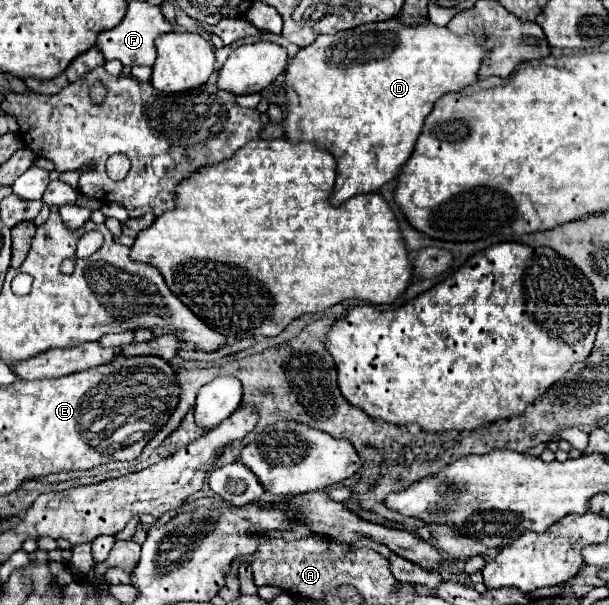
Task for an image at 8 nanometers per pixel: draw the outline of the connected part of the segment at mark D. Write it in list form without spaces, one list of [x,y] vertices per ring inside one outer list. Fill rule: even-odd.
[[[398,16],[390,18],[390,20],[384,20],[384,22],[372,22],[372,24],[362,24],[362,26],[356,26],[356,28],[350,28],[350,30],[342,30],[334,36],[318,36],[318,40],[314,40],[314,44],[302,48],[288,64],[286,68],[286,94],[288,94],[288,100],[286,100],[286,106],[288,106],[288,118],[284,120],[284,128],[286,128],[286,138],[292,140],[292,142],[314,142],[322,148],[328,148],[336,162],[338,162],[338,178],[336,178],[336,186],[334,186],[334,192],[332,192],[332,204],[338,206],[340,202],[348,200],[350,196],[354,194],[364,194],[364,192],[376,192],[380,186],[388,184],[390,180],[394,180],[402,166],[408,162],[408,158],[412,156],[414,152],[414,146],[416,146],[416,140],[422,132],[422,126],[424,126],[424,120],[426,116],[432,112],[436,100],[448,92],[458,92],[462,90],[464,86],[470,86],[472,82],[476,82],[478,78],[478,70],[480,70],[480,64],[486,56],[486,36],[478,36],[474,32],[468,32],[464,36],[458,36],[454,32],[450,32],[446,26],[436,26],[432,24],[428,18],[422,22],[422,24],[416,24],[416,26],[406,26],[402,24],[402,20]]]

